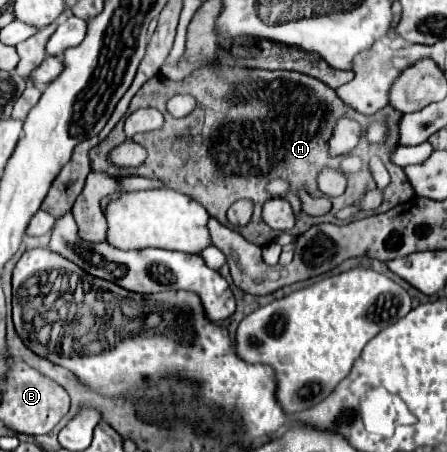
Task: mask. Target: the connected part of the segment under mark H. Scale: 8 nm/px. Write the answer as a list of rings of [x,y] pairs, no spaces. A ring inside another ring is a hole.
[[[201,67],[197,69],[191,77],[183,79],[183,81],[169,81],[161,75],[155,75],[151,77],[139,91],[137,95],[133,97],[133,103],[129,105],[129,113],[133,113],[135,109],[139,107],[155,107],[159,109],[163,115],[165,115],[165,123],[161,129],[157,131],[149,131],[149,133],[139,133],[133,137],[135,143],[143,145],[147,149],[147,159],[143,161],[143,165],[139,167],[117,167],[115,163],[109,161],[109,153],[115,149],[115,145],[121,145],[127,137],[123,133],[123,121],[121,119],[115,129],[107,135],[105,141],[101,141],[97,147],[91,149],[89,157],[91,157],[91,167],[93,169],[99,169],[99,171],[105,171],[105,173],[115,173],[115,175],[141,175],[141,177],[157,177],[157,179],[163,179],[165,183],[169,183],[171,189],[177,189],[189,197],[193,197],[195,201],[199,201],[207,213],[215,219],[219,219],[223,225],[227,227],[233,227],[229,221],[227,221],[227,209],[237,201],[237,199],[251,199],[255,203],[255,211],[253,211],[253,219],[249,221],[249,225],[245,227],[233,227],[237,233],[241,233],[247,241],[263,247],[263,245],[269,245],[271,241],[275,241],[275,237],[279,235],[279,231],[271,229],[263,219],[261,219],[261,205],[273,197],[269,191],[267,191],[267,185],[273,181],[273,179],[285,179],[289,183],[289,191],[285,193],[285,197],[291,201],[291,207],[295,211],[295,217],[297,217],[297,223],[291,231],[293,237],[305,233],[313,223],[319,223],[317,217],[311,217],[307,213],[303,213],[301,209],[301,201],[299,197],[295,195],[295,191],[305,185],[309,189],[309,195],[311,197],[323,197],[323,193],[319,191],[317,187],[317,175],[321,173],[323,167],[339,167],[339,157],[329,157],[329,139],[333,135],[333,129],[335,129],[335,123],[337,123],[337,111],[343,111],[343,117],[351,117],[355,119],[361,127],[367,127],[375,117],[387,117],[389,121],[389,127],[391,127],[391,137],[387,143],[381,143],[381,145],[371,145],[367,143],[367,139],[361,135],[361,141],[359,145],[351,151],[353,155],[359,155],[363,161],[365,161],[365,167],[359,175],[355,177],[349,177],[349,185],[347,185],[347,191],[337,197],[337,199],[331,199],[333,203],[333,209],[327,213],[327,215],[321,215],[321,223],[339,223],[335,219],[335,211],[343,209],[343,207],[349,207],[349,205],[355,205],[359,201],[361,195],[365,195],[367,191],[371,191],[375,185],[371,173],[369,173],[369,159],[373,155],[381,157],[383,165],[387,167],[389,175],[391,175],[391,191],[393,193],[405,193],[407,197],[403,199],[411,199],[415,193],[411,189],[411,183],[403,171],[403,167],[395,165],[391,161],[391,153],[397,149],[399,145],[399,131],[395,129],[395,123],[399,123],[399,119],[403,117],[403,113],[399,113],[397,109],[391,109],[391,105],[383,107],[381,111],[377,111],[375,115],[371,117],[365,117],[361,113],[355,113],[355,109],[351,109],[349,105],[345,105],[339,95],[323,85],[323,81],[315,79],[315,77],[309,77],[309,75],[303,75],[303,73],[295,73],[295,71],[261,71],[261,69],[231,69],[231,67]],[[179,93],[187,93],[187,95],[193,95],[195,101],[197,101],[197,107],[193,109],[193,113],[189,113],[187,117],[183,119],[175,119],[169,115],[165,103],[173,97],[173,95],[179,95]]]

